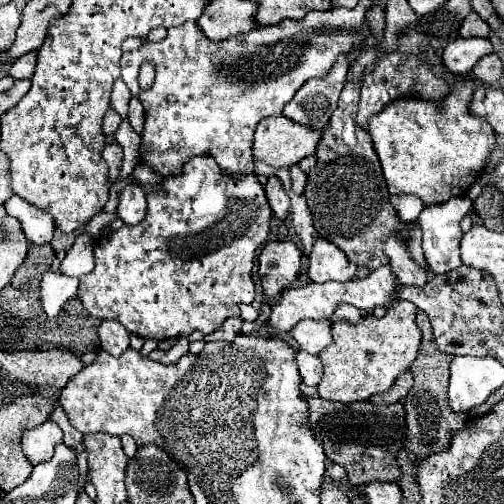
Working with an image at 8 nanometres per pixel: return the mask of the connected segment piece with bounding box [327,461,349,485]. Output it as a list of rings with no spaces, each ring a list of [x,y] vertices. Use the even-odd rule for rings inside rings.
[[[327,461],[327,471],[331,473],[331,477],[337,481],[337,483],[343,483],[343,485],[349,485],[349,479],[347,479],[347,473],[345,473],[345,469],[341,467],[341,465],[337,465],[337,463],[331,463],[331,461]]]

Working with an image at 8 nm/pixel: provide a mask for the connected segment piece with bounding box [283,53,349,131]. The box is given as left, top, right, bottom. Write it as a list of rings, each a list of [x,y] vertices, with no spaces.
[[[347,55],[337,57],[333,69],[321,79],[309,79],[304,83],[292,100],[285,105],[283,115],[292,121],[323,131],[337,109],[339,93],[345,85],[349,71]]]

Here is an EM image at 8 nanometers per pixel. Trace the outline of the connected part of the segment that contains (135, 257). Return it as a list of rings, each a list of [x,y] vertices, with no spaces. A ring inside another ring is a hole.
[[[193,157],[183,167],[183,175],[167,177],[167,179],[161,181],[161,185],[155,191],[147,193],[147,215],[145,215],[145,219],[141,223],[137,223],[137,225],[123,225],[121,229],[113,231],[109,237],[93,241],[95,269],[79,279],[79,293],[77,293],[77,297],[81,299],[83,307],[89,311],[91,317],[101,319],[101,321],[119,321],[129,333],[135,333],[135,335],[139,335],[143,339],[163,341],[163,339],[171,339],[171,337],[185,337],[185,335],[191,335],[193,331],[201,331],[203,335],[209,335],[225,319],[239,315],[239,305],[241,303],[251,303],[255,299],[253,269],[255,269],[255,259],[259,255],[259,249],[267,243],[271,215],[273,215],[273,211],[269,209],[269,203],[267,203],[267,197],[265,197],[265,189],[259,183],[255,173],[231,177],[225,171],[219,169],[219,165],[213,161],[213,157]]]

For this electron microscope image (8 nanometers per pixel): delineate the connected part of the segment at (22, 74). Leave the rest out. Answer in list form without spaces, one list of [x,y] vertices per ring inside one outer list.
[[[27,53],[27,55],[19,57],[17,61],[13,61],[13,65],[9,69],[9,77],[13,77],[13,79],[29,79],[29,77],[33,77],[35,61],[37,61],[37,53]]]

